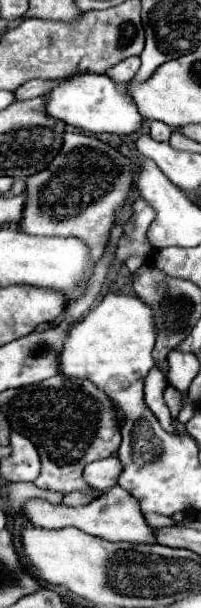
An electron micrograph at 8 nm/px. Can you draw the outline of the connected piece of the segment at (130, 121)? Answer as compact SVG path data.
M84 73L58 85L54 93L48 93L46 111L54 119L66 121L68 125L74 125L90 133L132 135L132 133L138 133L144 123L144 117L138 113L138 107L134 99L126 93L126 89L114 83L110 77L98 75L98 73Z

